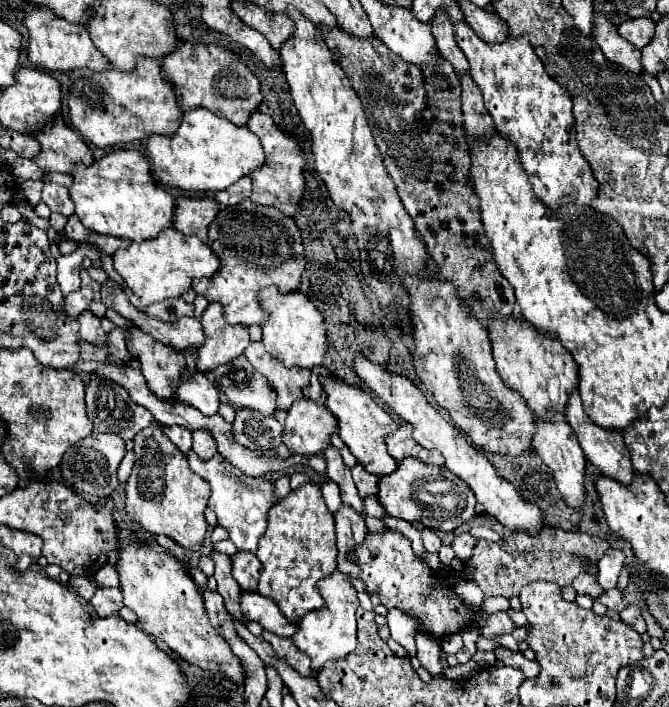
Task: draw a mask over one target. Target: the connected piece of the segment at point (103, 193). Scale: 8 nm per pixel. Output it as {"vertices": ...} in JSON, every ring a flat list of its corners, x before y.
{"vertices":[[120,149,94,161,90,167,80,163,74,167,72,177,70,197,86,229,140,243,158,237,164,227,172,227,174,199,154,183,150,163,140,151]]}

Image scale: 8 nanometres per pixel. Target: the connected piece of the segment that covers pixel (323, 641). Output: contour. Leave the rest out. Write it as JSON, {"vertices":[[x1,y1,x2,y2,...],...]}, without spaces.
{"vertices":[[340,571,330,573,328,577,318,581,318,589,326,601,326,605,318,611,310,611,300,619,298,625,298,633,292,637,296,647,306,653,308,657,312,657,312,669,314,675,318,675,318,671,324,667,326,661,332,659,340,659,346,657,348,653,352,653,356,649,356,609,360,607,360,601,356,597,356,589,350,583,350,575,344,575]]}

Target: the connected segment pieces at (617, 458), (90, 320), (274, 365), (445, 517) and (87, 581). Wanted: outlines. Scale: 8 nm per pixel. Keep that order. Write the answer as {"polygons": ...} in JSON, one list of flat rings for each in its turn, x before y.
{"polygons":[[[572,389,570,397,568,397,566,421,570,423,570,427,578,435,578,441,580,441,580,447,582,447,586,459,592,465,596,465,602,471,602,475,612,477,612,479,616,479,616,481,620,481,624,485,628,485,634,479,634,469,632,469,632,463,630,463,630,453,628,453,626,445,622,441,622,433,616,431,616,429,604,429,604,427,596,425,594,421,590,421,590,417,582,409,582,401,580,401,580,395,578,395,578,389]],[[86,309,86,313,82,313,82,317,78,317,78,323,80,323,80,337,84,341,96,343,96,345,102,345,106,341,106,333,100,327,100,319,92,311]],[[250,343,250,347,244,351,248,361,254,365,256,371,260,371,272,385,272,389,278,393,276,405,282,411,288,411,290,405,304,397,304,387,310,379,310,369,302,367,284,367,282,361,274,359,270,353,266,353,262,343]],[[414,457,398,463,398,469,386,477,380,477,380,503,390,517,404,519,410,523,422,523,428,529,450,533,458,525,474,519,478,515,476,497,470,487,454,477,444,467,430,467]],[[72,577,72,579,70,579,70,587,72,587,78,595,82,595,86,601,90,601,92,595,94,595,94,591,98,589,98,585,96,585,96,581,94,581,92,577]]]}

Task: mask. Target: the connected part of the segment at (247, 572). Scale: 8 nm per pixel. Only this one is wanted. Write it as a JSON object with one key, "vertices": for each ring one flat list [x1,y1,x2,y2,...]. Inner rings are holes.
{"vertices":[[238,551,234,557,234,579,238,581,238,585,248,591,254,593,258,591,258,577,262,571,262,563,258,561,258,557,254,553,246,553,246,551]]}

